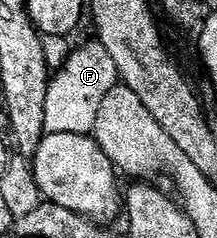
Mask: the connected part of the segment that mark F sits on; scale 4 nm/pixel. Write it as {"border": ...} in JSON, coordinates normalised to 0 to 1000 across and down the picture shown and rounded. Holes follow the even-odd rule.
{"border":[[[419,168],[401,193],[327,206],[286,290],[226,332],[203,420],[203,550],[212,563],[373,563],[429,550],[452,513],[452,462],[470,424],[530,391],[553,332],[498,202]],[[378,445],[378,462],[359,462]],[[382,529],[382,534],[378,534]]]}

